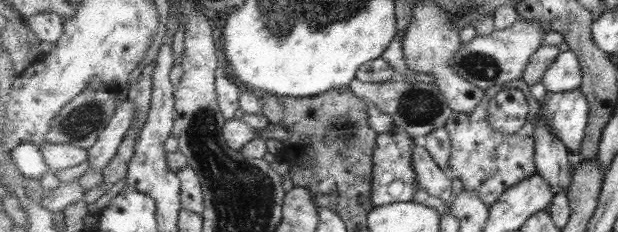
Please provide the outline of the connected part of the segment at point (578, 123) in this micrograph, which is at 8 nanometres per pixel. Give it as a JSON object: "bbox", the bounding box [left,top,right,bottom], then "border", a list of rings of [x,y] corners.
{"bbox":[542,88,590,158],"border":[[[581,88],[571,92],[546,91],[544,104],[542,110],[551,132],[578,158],[590,123],[590,101],[585,93]]]}

